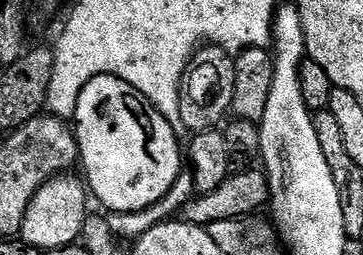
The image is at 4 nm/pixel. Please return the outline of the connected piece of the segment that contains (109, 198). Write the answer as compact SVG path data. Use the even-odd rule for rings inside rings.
M98 75L81 89L73 120L75 140L79 142L79 163L90 194L99 198L99 203L108 212L133 213L144 211L159 203L173 189L185 171L185 151L179 148L177 128L169 125L157 108L125 81L112 75Z

